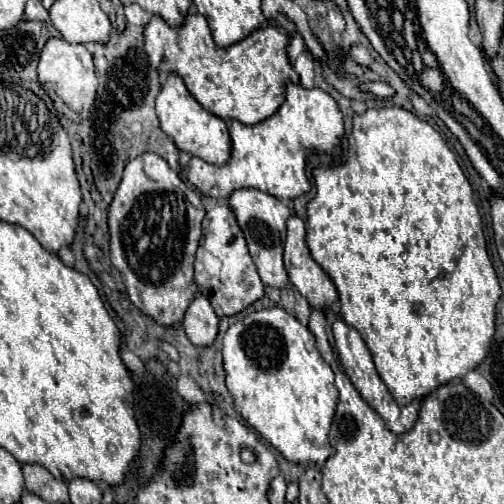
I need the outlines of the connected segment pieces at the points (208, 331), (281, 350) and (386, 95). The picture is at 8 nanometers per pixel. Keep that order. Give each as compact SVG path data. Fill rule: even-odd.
M202 293L194 295L182 319L182 327L188 339L198 347L210 345L218 335L218 315L214 313L210 301Z
M270 307L270 309L262 309L262 311L256 311L256 313L250 313L246 315L242 321L230 325L230 329L226 331L224 335L224 345L222 345L222 357L224 357L224 371L226 371L226 387L234 399L234 409L246 419L246 423L250 427L254 427L274 449L278 449L288 461L292 463L318 463L322 465L332 453L334 449L330 447L328 443L328 429L330 429L330 421L334 417L334 411L336 411L336 403L338 403L338 389L334 385L334 373L330 369L330 365L322 359L320 351L316 349L316 341L314 341L314 335L310 333L308 327L304 327L294 315L290 315L286 309L282 307Z
M378 81L378 83L364 83L362 89L364 89L364 91L372 91L372 93L374 93L376 97L380 97L380 99L390 99L390 97L394 97L394 93L396 93L388 83L382 83L382 81Z

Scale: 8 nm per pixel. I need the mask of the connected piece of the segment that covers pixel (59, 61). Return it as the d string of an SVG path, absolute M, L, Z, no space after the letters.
M50 37L40 53L40 63L38 63L38 79L40 83L52 83L52 93L58 95L64 105L70 109L70 119L72 121L82 121L88 117L90 107L96 99L96 73L94 73L94 61L92 53L82 45L82 43L68 43L64 39Z

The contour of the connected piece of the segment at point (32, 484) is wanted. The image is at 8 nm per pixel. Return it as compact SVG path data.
M22 465L26 489L46 503L68 503L68 485L66 481L58 481L48 469L42 465Z

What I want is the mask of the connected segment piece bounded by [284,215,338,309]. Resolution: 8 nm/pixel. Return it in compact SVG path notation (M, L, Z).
M300 217L288 219L288 237L284 241L284 265L290 281L316 309L330 307L336 299L336 287L326 271L312 259L306 245L306 225Z

